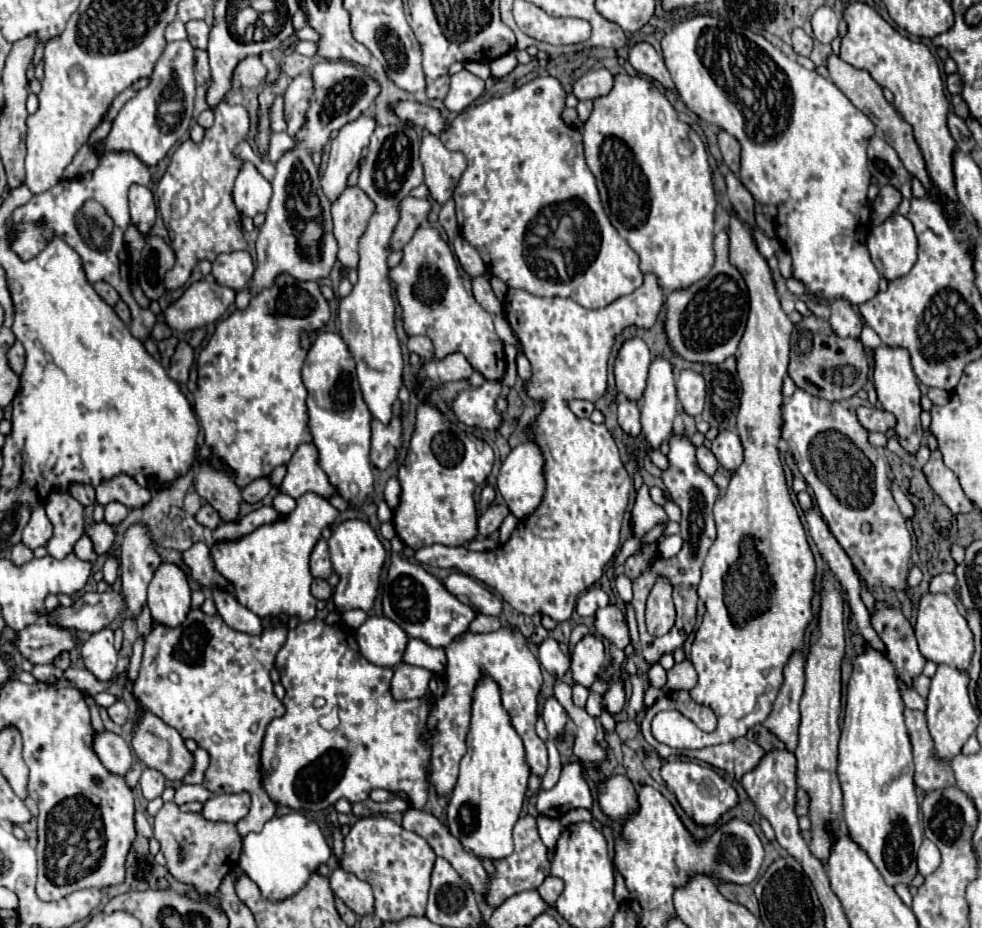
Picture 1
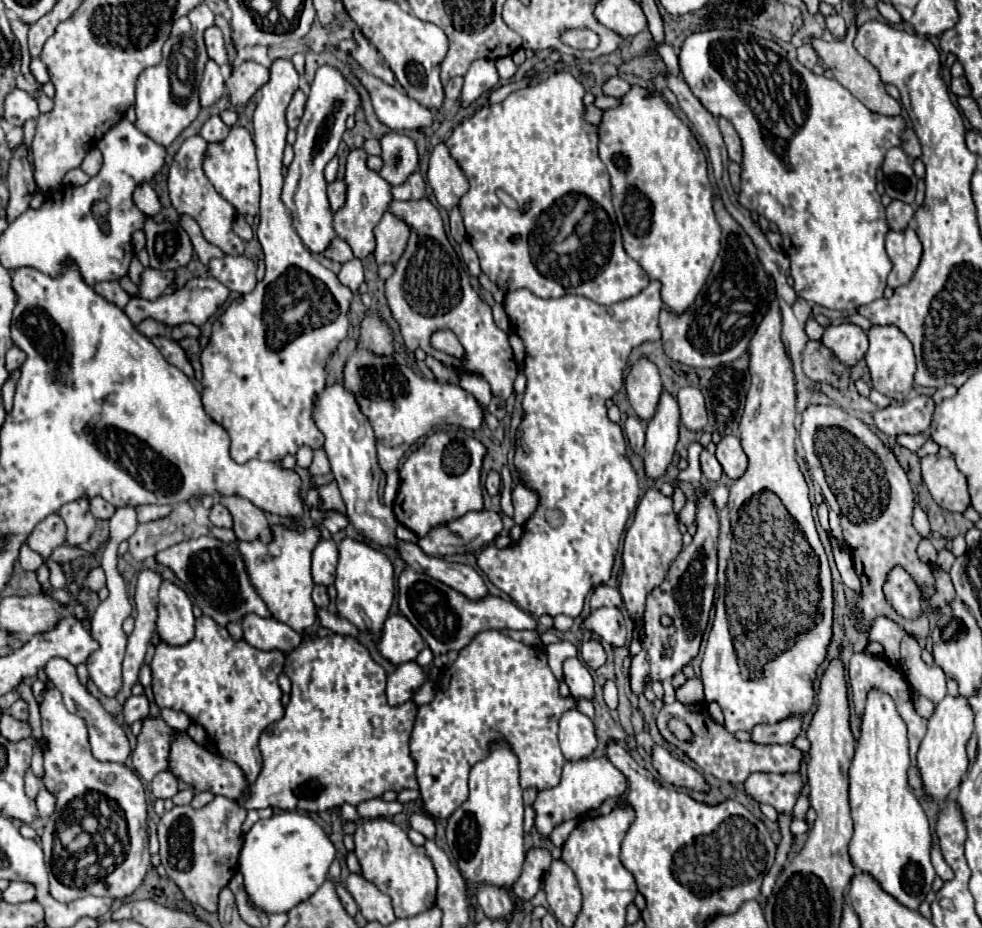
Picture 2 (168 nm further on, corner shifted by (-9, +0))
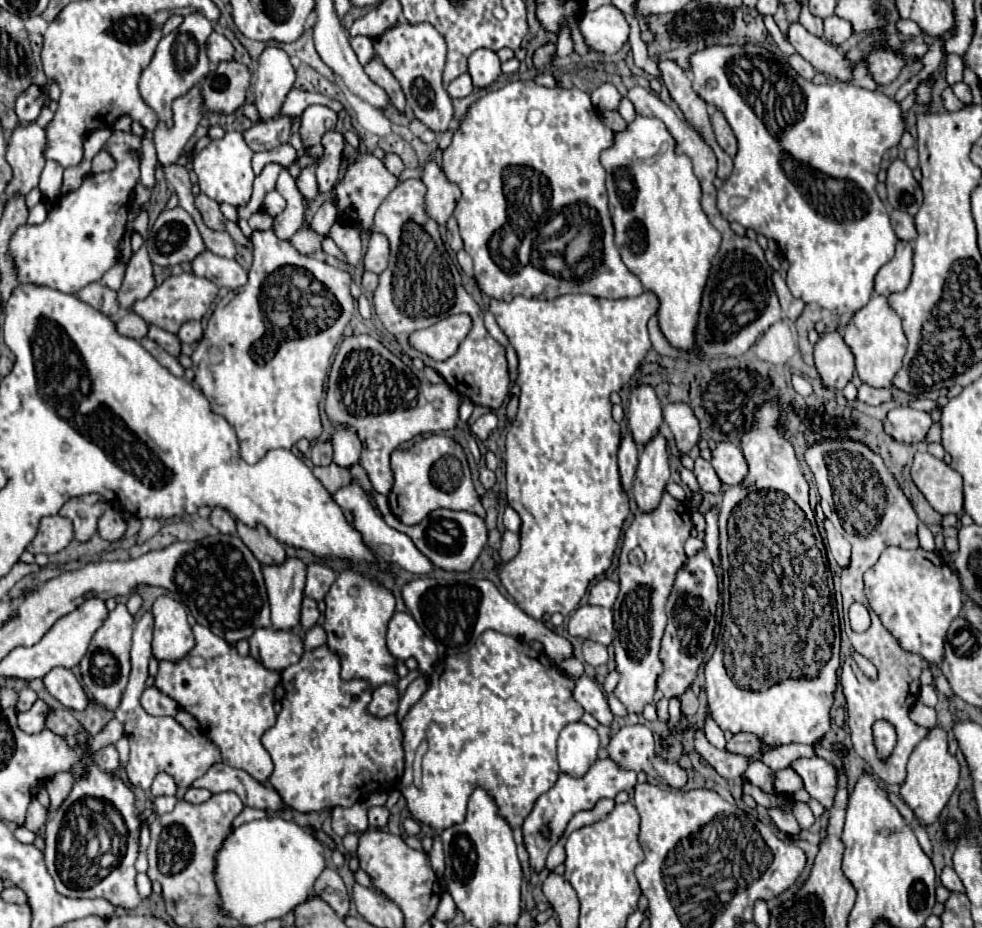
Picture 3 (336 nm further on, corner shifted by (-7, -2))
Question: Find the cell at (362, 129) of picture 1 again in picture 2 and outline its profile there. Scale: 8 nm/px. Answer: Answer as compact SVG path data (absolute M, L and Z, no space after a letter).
M336 180L332 184L328 184L328 198L330 198L330 206L336 212L338 208L344 206L346 200L346 182L344 180Z

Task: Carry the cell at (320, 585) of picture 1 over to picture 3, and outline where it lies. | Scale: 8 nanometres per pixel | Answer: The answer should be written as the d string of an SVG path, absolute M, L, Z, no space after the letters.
M304 598L302 602L302 614L300 614L300 626L302 630L310 630L320 618L320 612L318 612L318 606L312 598Z

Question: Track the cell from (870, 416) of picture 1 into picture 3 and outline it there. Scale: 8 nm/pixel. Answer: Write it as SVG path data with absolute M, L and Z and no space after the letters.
M900 406L888 412L884 428L886 432L904 444L918 444L926 440L926 434L932 426L932 416L910 406Z

